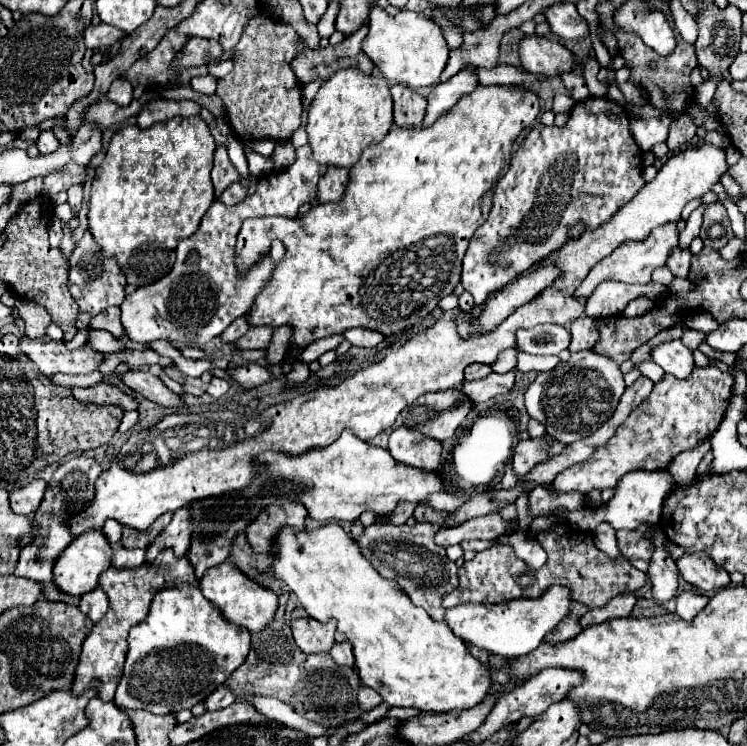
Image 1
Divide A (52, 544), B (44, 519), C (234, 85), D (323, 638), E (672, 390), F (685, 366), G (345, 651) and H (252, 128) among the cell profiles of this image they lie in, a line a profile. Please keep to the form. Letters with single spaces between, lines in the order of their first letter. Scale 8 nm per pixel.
A B
C H
D
E
F
G

